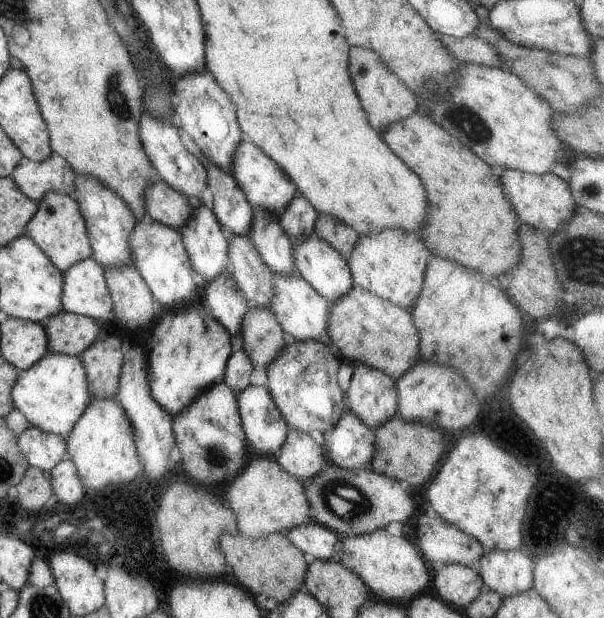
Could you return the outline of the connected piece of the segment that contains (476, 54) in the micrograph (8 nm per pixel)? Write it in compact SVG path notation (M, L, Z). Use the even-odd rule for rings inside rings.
M434 32L442 46L452 53L454 58L459 58L464 62L474 62L476 64L484 64L484 66L492 66L502 68L502 62L498 58L496 48L490 46L486 40L474 38L474 36L466 36L464 38L456 38L454 36L444 36Z

